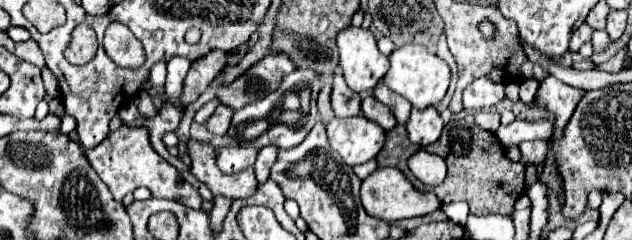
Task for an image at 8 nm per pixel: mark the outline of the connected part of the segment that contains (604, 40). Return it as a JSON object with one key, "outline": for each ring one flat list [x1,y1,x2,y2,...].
{"outline":[[596,30,592,34,592,44,594,44,594,52,602,52,608,48,608,34,606,30]]}

